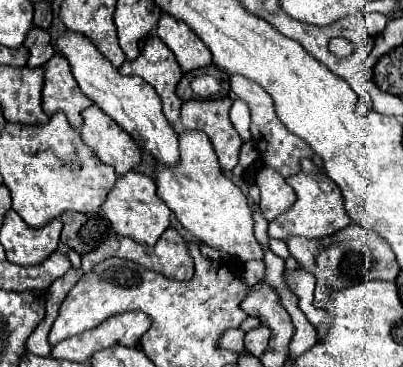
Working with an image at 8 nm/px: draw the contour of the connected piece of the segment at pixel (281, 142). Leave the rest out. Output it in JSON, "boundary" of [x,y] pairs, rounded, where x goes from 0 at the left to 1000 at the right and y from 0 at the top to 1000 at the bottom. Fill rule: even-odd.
{"boundary":[[[573,207],[573,245],[618,283],[618,300],[623,300],[623,365],[628,365],[628,392],[638,398],[643,420],[648,420],[648,436],[658,441],[658,452],[672,452],[677,463],[692,463],[692,474],[702,474],[707,485],[722,480],[722,474],[737,474],[747,458],[742,458],[742,436],[747,431],[772,431],[777,425],[777,403],[737,376],[727,360],[717,360],[687,322],[682,311],[682,289],[677,289],[677,272],[672,262],[633,223],[603,213],[603,207]]]}

